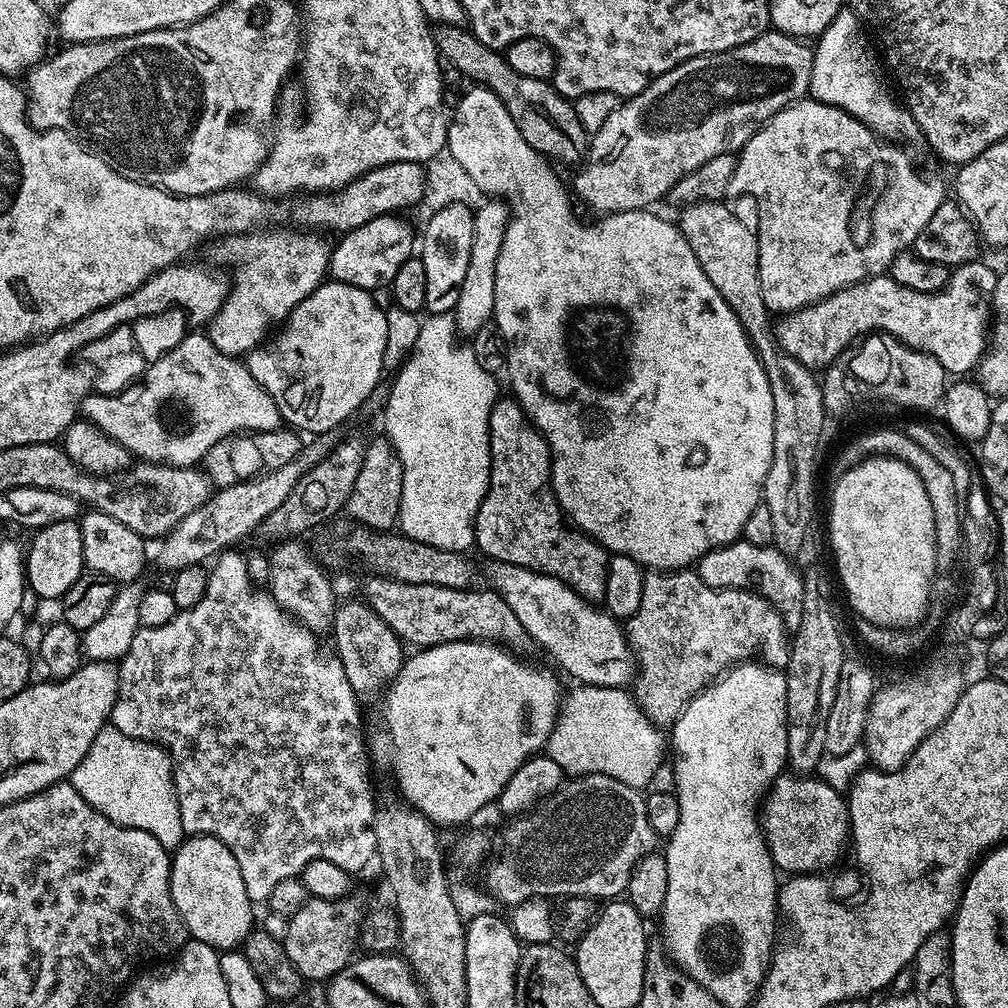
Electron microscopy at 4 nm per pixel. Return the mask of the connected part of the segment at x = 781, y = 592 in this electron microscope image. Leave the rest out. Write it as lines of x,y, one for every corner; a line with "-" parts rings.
743,538
715,548
697,560
694,570
711,588
743,588
756,592
763,600
769,600
784,619
784,627
789,633
795,634
802,622
802,598
804,597
804,581
801,573
789,557
784,556
775,548
766,544
755,544

